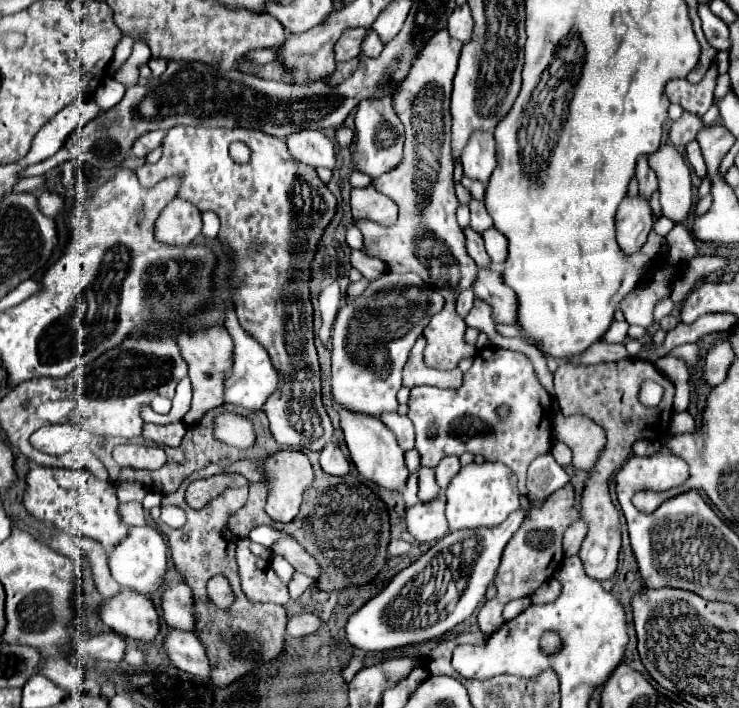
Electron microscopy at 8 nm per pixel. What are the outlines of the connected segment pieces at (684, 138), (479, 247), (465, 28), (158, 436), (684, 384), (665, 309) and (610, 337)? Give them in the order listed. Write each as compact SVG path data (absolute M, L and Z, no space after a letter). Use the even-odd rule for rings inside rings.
M688 110L682 114L680 120L672 122L672 128L670 128L670 140L674 146L686 146L690 140L696 138L696 134L700 130L704 130L706 124L702 122L702 118L698 118L696 114L690 114Z
M466 228L464 234L466 234L466 248L468 248L468 254L470 254L470 258L476 262L476 266L478 266L478 268L490 266L492 262L490 262L490 256L486 254L486 250L484 250L482 236L476 234L472 228Z
M468 4L464 6L456 6L454 12L450 14L448 18L448 32L452 38L460 40L460 42L468 42L470 34L472 34L472 16L470 16L470 8ZM462 8L464 8L464 14L462 14Z
M174 422L168 426L160 426L160 424L144 424L142 430L142 438L154 442L154 444L166 444L166 446L178 446L182 436L186 432L184 422Z
M664 356L656 362L656 368L666 374L666 378L676 386L676 396L674 396L674 410L684 412L690 404L690 376L688 368L682 360Z
M664 298L662 302L658 302L658 304L654 306L654 320L658 322L660 318L668 316L668 314L672 312L672 308L674 308L674 302L672 302L672 298Z
M612 322L610 324L610 328L608 328L608 332L602 336L602 340L604 342L608 342L608 344L612 344L612 342L622 342L624 338L626 338L626 330L628 330L628 324L626 322Z

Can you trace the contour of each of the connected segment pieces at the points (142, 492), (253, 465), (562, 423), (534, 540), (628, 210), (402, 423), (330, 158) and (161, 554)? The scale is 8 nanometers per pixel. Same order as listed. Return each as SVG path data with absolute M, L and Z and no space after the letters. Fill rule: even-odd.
M126 482L126 484L116 484L116 494L120 502L142 502L146 496L146 488L138 482Z
M290 448L278 450L276 454L262 460L262 464L258 464L254 460L236 460L232 464L232 472L246 476L248 482L252 482L252 484L254 482L266 482L269 495L265 511L274 521L278 522L290 522L298 514L304 488L310 486L310 482L314 478L312 466L310 466L310 460L306 458L306 454L302 454L300 450L290 450Z
M580 414L576 416L554 416L554 428L558 432L558 440L568 444L574 454L574 466L580 470L590 470L596 462L596 456L606 443L604 430L590 422L590 418L584 418Z
M566 484L564 488L556 490L554 494L550 494L546 498L546 502L542 502L542 506L534 506L530 510L530 514L524 518L518 532L510 538L510 542L504 548L502 562L500 562L500 568L498 568L498 576L496 576L496 582L494 582L496 588L498 588L498 596L494 600L488 600L478 614L478 626L484 634L490 636L494 630L498 630L504 624L502 608L510 600L534 594L546 580L552 578L554 570L560 566L560 562L564 558L564 554L562 554L562 534L576 520L578 520L578 510L574 508L574 488L572 488L572 484Z
M626 196L616 212L616 240L620 250L626 256L640 252L642 246L646 244L652 224L654 224L654 216L650 204L640 196L636 198Z
M392 412L392 414L382 414L380 420L396 434L398 446L402 450L414 448L414 426L412 426L412 422L410 422L408 416L400 416L400 414Z
M304 130L298 134L288 136L286 140L290 154L308 166L324 166L324 168L334 168L336 166L336 154L334 154L334 144L318 130Z
M134 526L130 528L126 540L118 542L118 546L114 546L108 552L110 574L122 588L132 588L148 596L150 592L162 586L162 574L166 570L166 554L168 554L168 546L160 532L156 532L152 526Z

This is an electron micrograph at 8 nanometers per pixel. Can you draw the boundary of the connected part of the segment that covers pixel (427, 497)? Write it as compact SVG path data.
M420 468L418 474L420 474L420 480L418 480L418 498L422 502L434 500L438 496L438 492L440 492L440 486L436 484L434 468Z

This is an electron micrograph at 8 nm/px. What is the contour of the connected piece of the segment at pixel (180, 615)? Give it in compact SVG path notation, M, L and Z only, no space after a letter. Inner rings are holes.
M172 582L162 588L160 594L160 618L174 628L194 632L192 616L192 592L186 584Z

